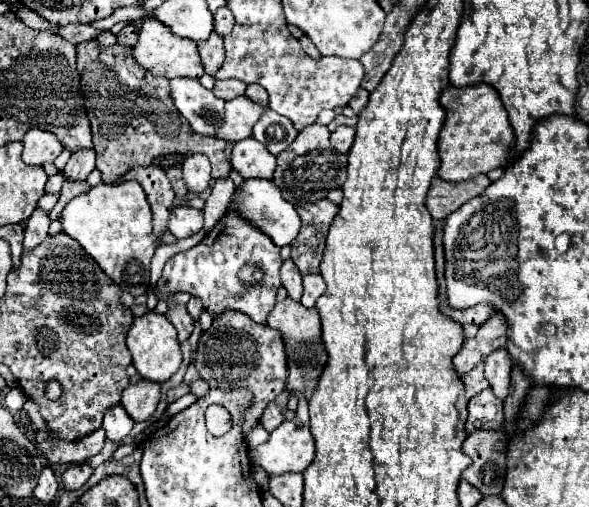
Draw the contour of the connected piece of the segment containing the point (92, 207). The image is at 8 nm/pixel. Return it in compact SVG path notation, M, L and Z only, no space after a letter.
M138 181L90 187L90 191L80 193L64 207L60 223L62 233L76 239L114 283L124 289L130 285L146 287L150 283L150 259L154 255L152 213Z

